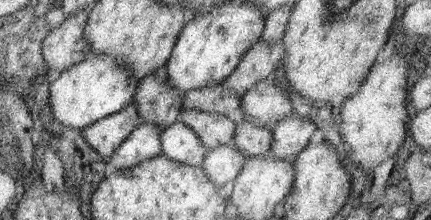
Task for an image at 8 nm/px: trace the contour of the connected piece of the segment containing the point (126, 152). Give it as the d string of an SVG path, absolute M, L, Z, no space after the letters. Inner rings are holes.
M141 122L114 151L111 163L116 170L131 168L161 154L163 129L149 122Z

